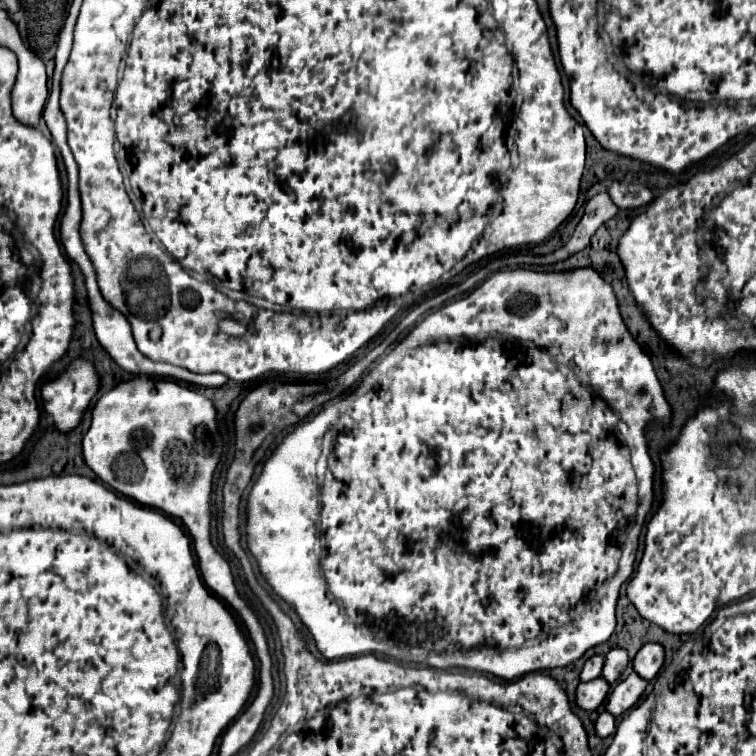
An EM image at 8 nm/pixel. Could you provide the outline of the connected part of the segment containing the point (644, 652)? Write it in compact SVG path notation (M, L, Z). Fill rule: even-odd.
M645 644L633 660L633 670L645 680L651 680L663 666L663 660L665 660L665 650L661 644Z

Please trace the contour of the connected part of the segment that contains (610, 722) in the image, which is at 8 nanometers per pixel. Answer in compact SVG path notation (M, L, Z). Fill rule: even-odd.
M603 712L603 714L597 718L597 722L595 722L595 730L597 730L597 734L599 734L601 738L611 736L611 734L615 732L615 718L613 718L609 712Z

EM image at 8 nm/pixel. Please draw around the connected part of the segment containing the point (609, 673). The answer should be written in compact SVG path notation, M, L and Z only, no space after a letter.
M613 648L609 654L607 654L607 660L605 660L605 666L603 666L603 678L609 682L609 684L615 684L621 676L621 672L627 668L629 664L629 654L627 650L623 648Z

